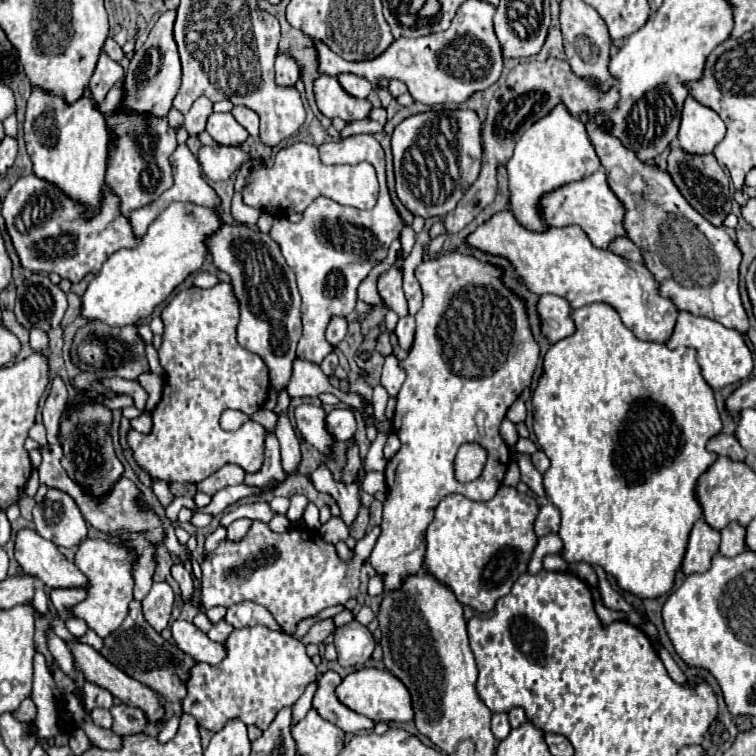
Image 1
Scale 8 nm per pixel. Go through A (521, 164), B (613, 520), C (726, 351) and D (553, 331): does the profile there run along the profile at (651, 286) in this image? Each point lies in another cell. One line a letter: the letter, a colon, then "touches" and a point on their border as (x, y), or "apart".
A: touches (523, 225)
B: touches (621, 320)
C: touches (674, 327)
D: touches (560, 297)

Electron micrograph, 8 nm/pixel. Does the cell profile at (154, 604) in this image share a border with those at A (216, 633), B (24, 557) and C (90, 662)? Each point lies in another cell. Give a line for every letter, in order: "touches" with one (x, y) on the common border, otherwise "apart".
A: apart
B: apart
C: apart

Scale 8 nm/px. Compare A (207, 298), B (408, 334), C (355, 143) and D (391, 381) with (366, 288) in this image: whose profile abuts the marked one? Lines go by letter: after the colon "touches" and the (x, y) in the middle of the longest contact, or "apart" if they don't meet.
A: apart
B: apart
C: touches (374, 266)
D: apart

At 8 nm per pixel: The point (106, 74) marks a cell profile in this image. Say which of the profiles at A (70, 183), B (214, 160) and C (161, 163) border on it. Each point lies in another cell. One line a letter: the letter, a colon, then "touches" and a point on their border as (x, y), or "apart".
A: touches (91, 97)
B: apart
C: touches (108, 90)

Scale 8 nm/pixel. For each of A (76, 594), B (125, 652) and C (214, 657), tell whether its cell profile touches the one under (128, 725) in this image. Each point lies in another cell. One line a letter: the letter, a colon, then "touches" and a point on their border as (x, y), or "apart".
A: apart
B: apart
C: apart

